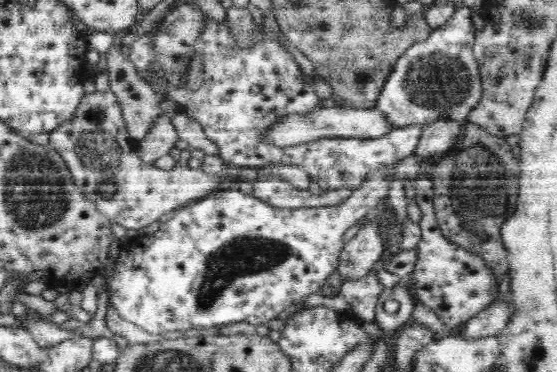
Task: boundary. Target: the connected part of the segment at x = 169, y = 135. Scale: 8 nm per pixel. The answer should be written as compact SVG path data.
M161 113L153 127L147 131L145 139L141 139L136 143L138 156L143 162L153 164L159 157L169 155L169 151L173 149L177 140L179 140L177 131L171 124L171 114Z

